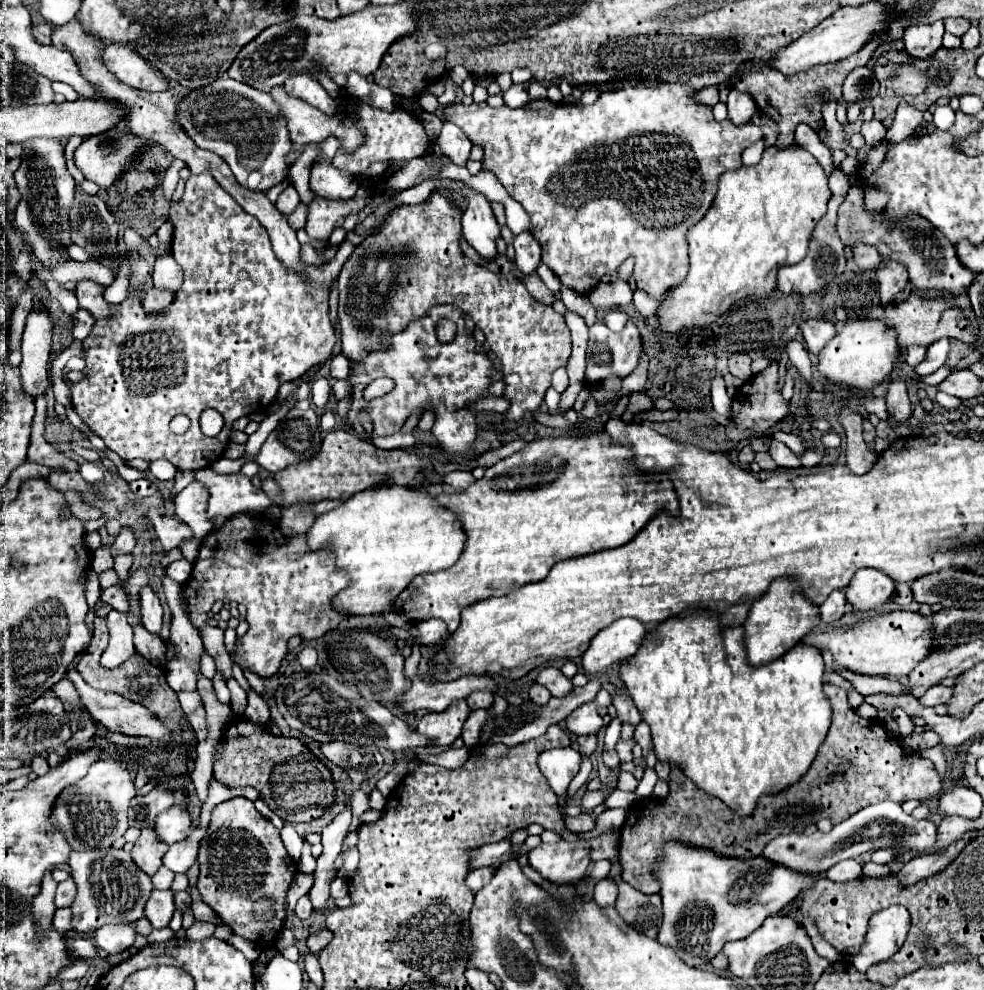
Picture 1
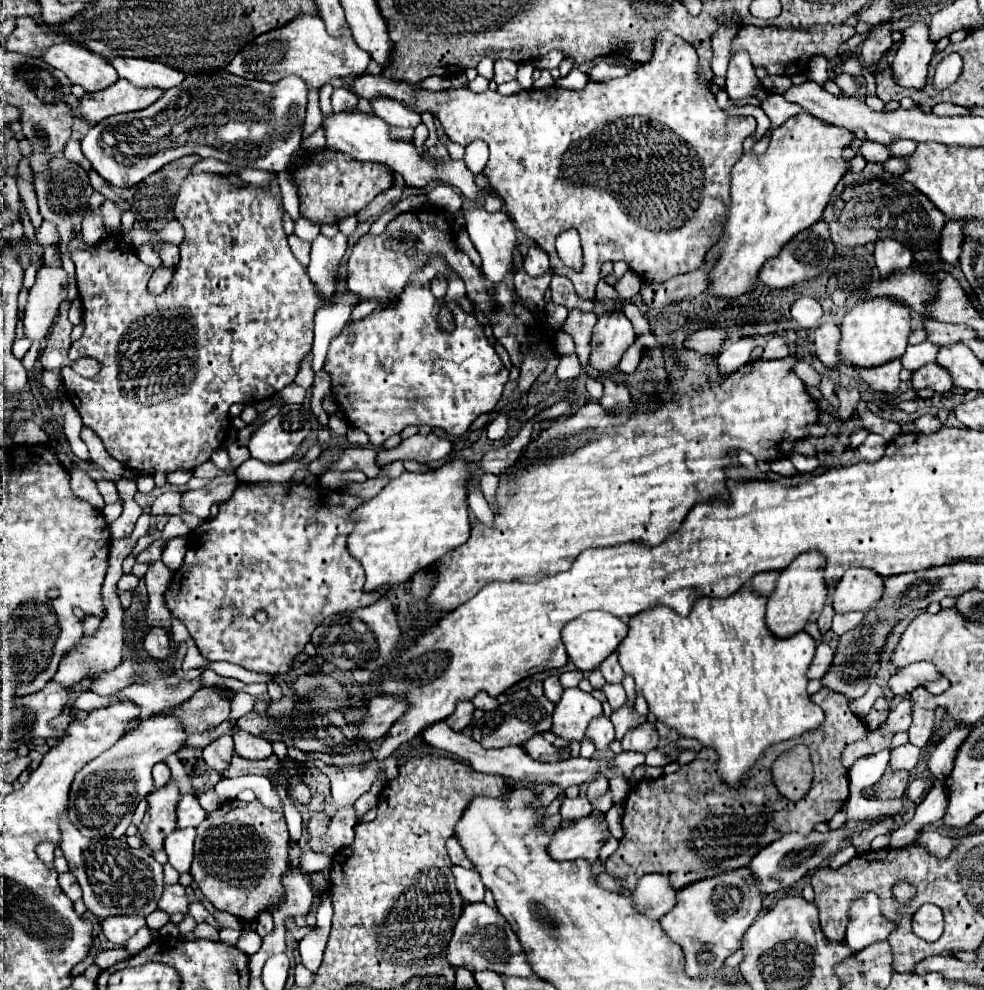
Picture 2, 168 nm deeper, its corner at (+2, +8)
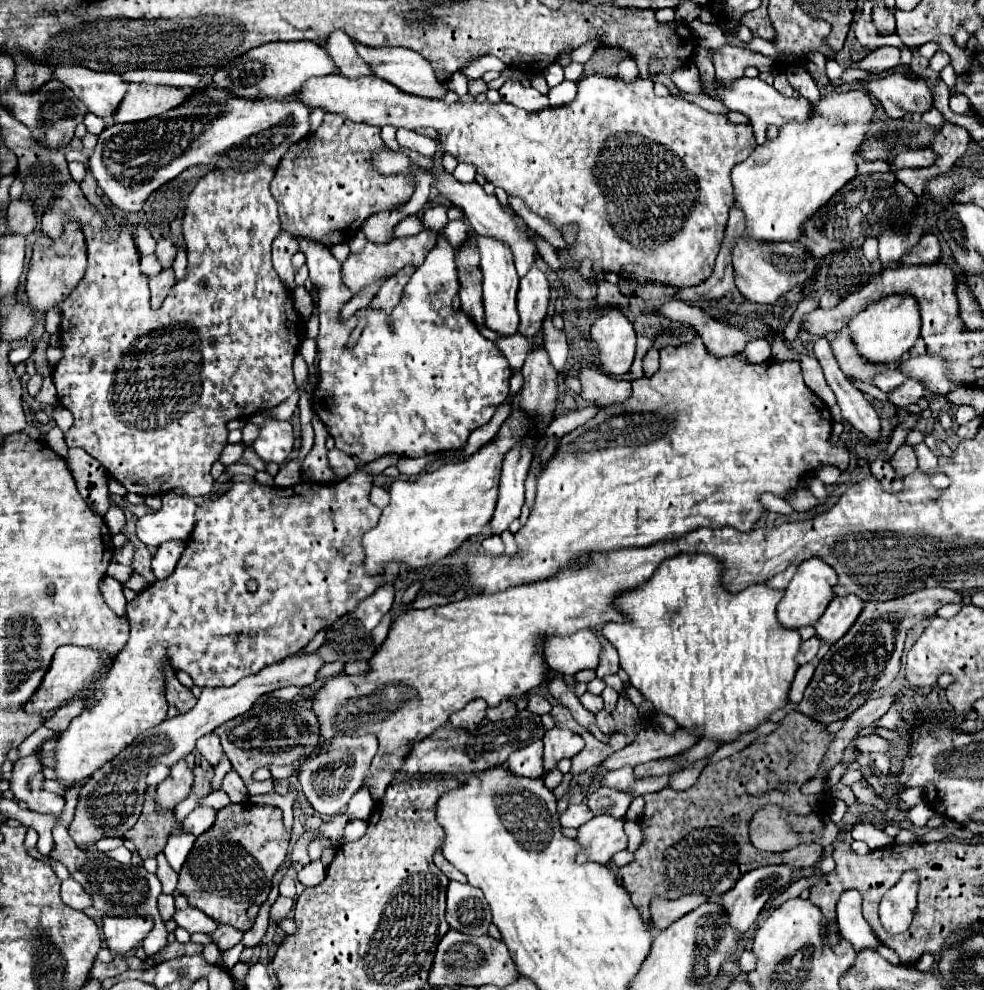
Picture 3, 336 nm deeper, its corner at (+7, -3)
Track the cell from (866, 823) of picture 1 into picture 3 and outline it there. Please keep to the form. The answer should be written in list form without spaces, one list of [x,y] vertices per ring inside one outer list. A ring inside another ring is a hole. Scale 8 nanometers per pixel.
[[[789,864],[761,866],[745,874],[745,878],[723,896],[721,904],[739,934],[757,920],[759,912],[775,892],[789,886],[791,876],[793,868]]]

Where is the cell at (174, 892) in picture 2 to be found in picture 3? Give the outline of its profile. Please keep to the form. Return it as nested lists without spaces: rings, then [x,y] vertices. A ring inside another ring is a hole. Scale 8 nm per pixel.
[[[189,906],[185,910],[175,910],[173,920],[177,922],[177,926],[185,928],[189,934],[193,934],[193,932],[207,932],[209,934],[219,926],[213,918],[209,918],[207,914],[203,914],[201,910],[197,910],[193,906]]]

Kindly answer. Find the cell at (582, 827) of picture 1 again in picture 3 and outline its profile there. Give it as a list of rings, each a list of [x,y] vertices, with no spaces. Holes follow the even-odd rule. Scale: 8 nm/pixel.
[[[577,804],[577,806],[569,806],[563,814],[561,814],[561,826],[563,828],[577,828],[585,822],[589,822],[593,818],[593,812],[585,806],[585,804]]]

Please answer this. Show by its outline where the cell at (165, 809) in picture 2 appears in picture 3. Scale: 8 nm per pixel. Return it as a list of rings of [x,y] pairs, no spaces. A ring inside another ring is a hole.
[[[185,760],[171,766],[171,774],[155,790],[155,802],[163,812],[173,812],[181,800],[185,800],[193,786],[193,774]]]

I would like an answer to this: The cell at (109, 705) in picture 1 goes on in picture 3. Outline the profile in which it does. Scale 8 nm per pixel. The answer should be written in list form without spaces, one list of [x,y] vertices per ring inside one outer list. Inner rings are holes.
[[[209,732],[209,734],[201,736],[201,738],[197,740],[197,750],[199,750],[199,754],[201,754],[209,764],[217,764],[217,762],[221,760],[221,756],[223,756],[221,742],[219,742],[219,738],[217,738],[215,732]]]

